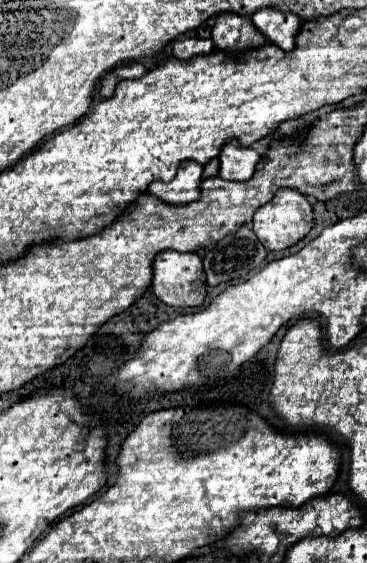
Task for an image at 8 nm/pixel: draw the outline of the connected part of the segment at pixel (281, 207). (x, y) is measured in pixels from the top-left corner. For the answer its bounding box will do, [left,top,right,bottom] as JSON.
[253,188,313,250]

